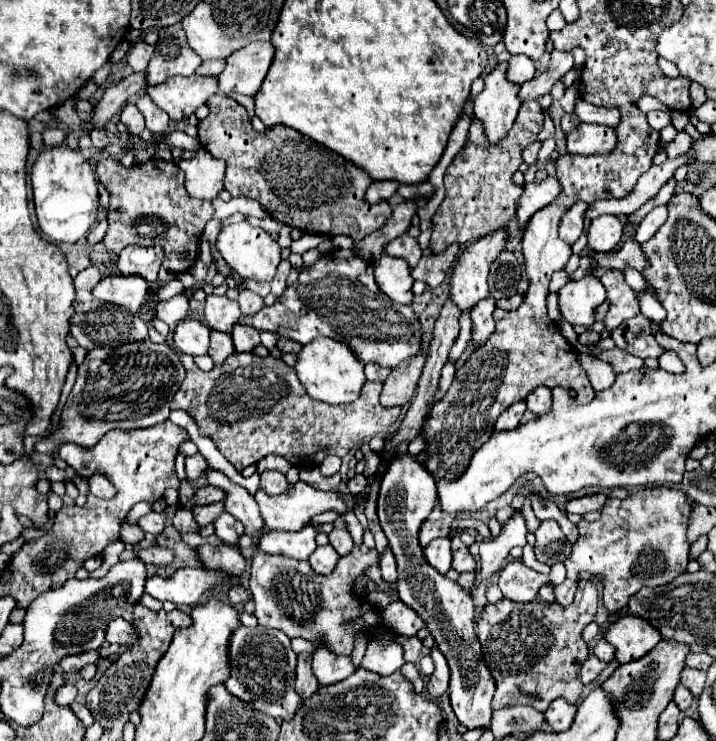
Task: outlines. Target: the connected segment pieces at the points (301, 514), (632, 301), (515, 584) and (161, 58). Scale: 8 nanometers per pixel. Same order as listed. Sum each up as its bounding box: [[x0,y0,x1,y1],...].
[[256,480,368,532],[600,270,640,330],[498,562,550,602],[148,24,202,86]]

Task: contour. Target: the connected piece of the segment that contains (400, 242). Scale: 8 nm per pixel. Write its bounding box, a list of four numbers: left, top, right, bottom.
[386,234,422,268]

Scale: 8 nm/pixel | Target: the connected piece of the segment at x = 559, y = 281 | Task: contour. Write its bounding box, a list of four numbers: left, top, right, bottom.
[549,270,568,293]

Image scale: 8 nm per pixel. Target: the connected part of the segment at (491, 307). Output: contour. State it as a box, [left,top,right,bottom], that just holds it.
[472,298,496,350]

